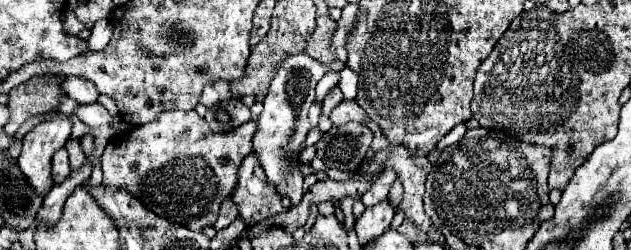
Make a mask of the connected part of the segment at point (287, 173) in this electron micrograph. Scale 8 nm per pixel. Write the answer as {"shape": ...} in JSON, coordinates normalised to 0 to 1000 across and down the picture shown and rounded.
{"shape":[[[474,208],[464,224],[455,224],[436,280],[436,304],[429,320],[426,368],[417,400],[417,448],[407,480],[407,536],[401,552],[401,584],[404,584],[404,616],[410,624],[417,680],[426,712],[426,728],[442,760],[442,776],[455,776],[461,792],[461,824],[474,816],[480,760],[480,704],[474,696],[474,648],[464,648],[461,616],[477,608],[477,576],[490,528],[490,504],[471,504],[468,528],[461,528],[464,512],[464,480],[468,472],[483,472],[490,424],[499,408],[499,344],[502,328],[521,288],[521,280],[540,280],[544,264],[534,264],[534,240],[525,256],[509,256],[502,240],[496,240],[490,216]]]}

